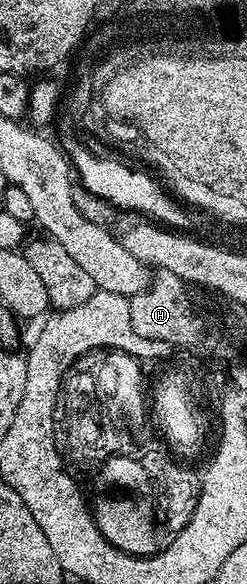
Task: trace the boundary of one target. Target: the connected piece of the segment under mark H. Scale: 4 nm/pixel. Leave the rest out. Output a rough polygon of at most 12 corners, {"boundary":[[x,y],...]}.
{"boundary":[[155,269],[128,302],[142,338],[180,350],[204,332],[189,285]]}

